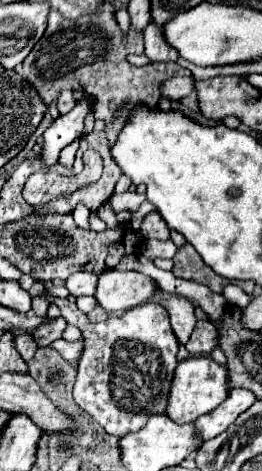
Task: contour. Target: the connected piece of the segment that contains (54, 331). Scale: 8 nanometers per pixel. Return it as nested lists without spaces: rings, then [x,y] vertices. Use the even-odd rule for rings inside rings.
[[[52,318],[52,320],[46,322],[44,326],[36,328],[36,330],[32,332],[32,336],[34,336],[38,348],[44,348],[44,346],[50,346],[54,340],[58,340],[58,338],[62,336],[64,328],[66,328],[66,320],[64,320],[64,318]]]

